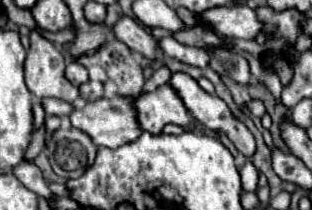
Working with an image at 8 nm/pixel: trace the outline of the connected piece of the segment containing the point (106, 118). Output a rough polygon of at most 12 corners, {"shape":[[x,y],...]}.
{"shape":[[132,100],[88,102],[70,122],[96,146],[118,148],[142,134]]}

